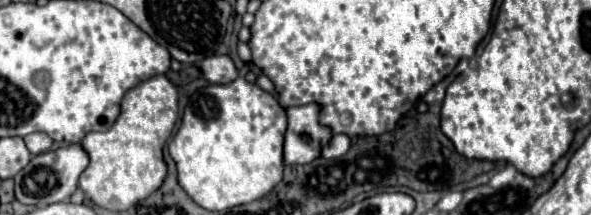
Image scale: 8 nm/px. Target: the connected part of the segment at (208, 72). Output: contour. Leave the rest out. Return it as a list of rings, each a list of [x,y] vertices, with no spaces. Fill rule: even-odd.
[[[227,55],[205,57],[197,67],[209,83],[227,83],[227,81],[233,81],[239,75],[233,61]]]

